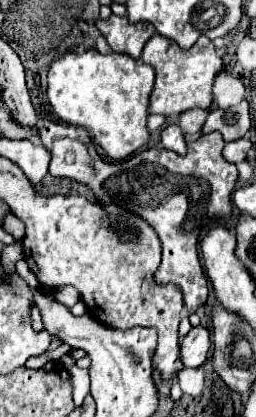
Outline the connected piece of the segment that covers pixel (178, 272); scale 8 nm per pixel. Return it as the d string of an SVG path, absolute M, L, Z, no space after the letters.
M44 119L36 127L36 131L38 131L42 145L52 153L50 173L54 177L70 177L70 179L82 181L84 185L88 185L94 191L94 195L100 203L104 203L104 205L120 203L120 207L126 207L128 211L134 211L136 215L144 217L156 229L156 233L162 241L162 263L156 271L156 281L158 283L176 283L182 289L184 303L186 303L190 313L194 313L198 307L202 307L208 298L208 283L200 265L198 249L196 249L198 235L200 235L200 223L202 223L202 219L230 217L230 213L232 213L232 203L230 203L232 199L230 197L232 197L232 191L234 191L236 181L238 181L236 165L228 163L222 157L224 139L220 139L220 135L216 135L216 133L208 133L208 135L200 135L192 143L186 143L186 147L188 147L186 155L178 155L172 151L152 147L152 149L142 149L142 151L134 153L126 161L106 163L98 155L90 133L82 127L62 125L62 123Z

